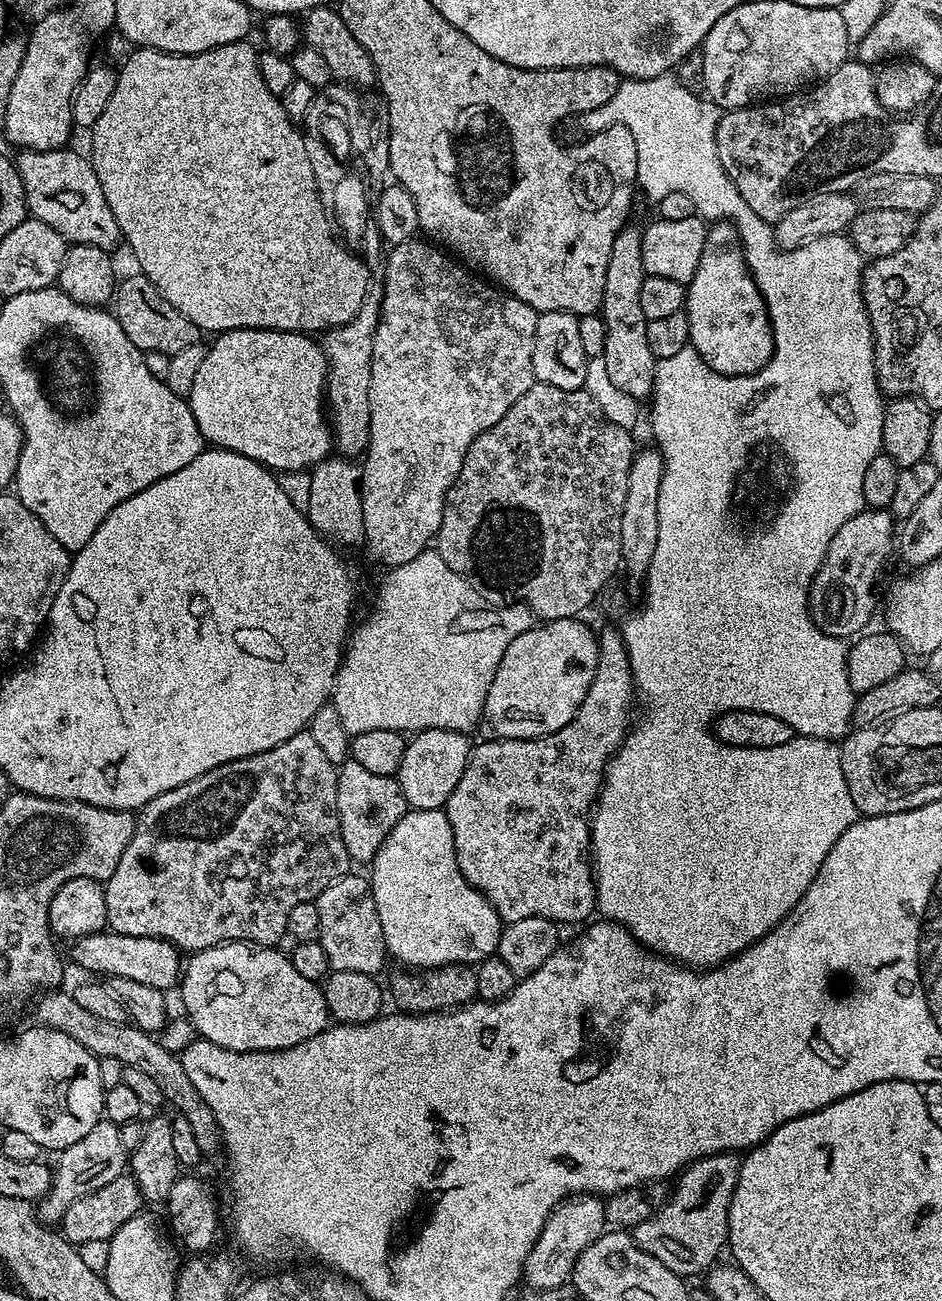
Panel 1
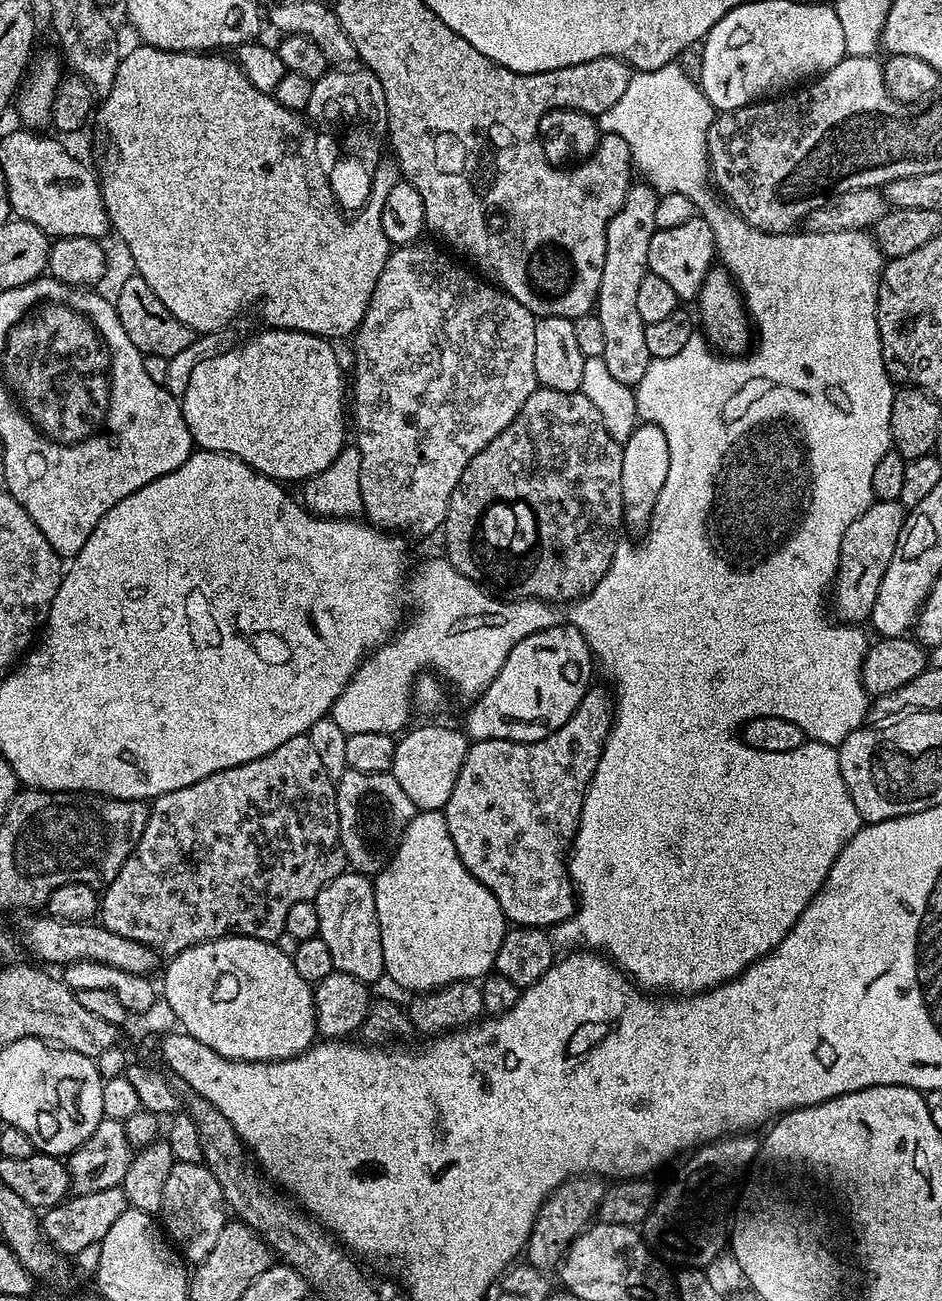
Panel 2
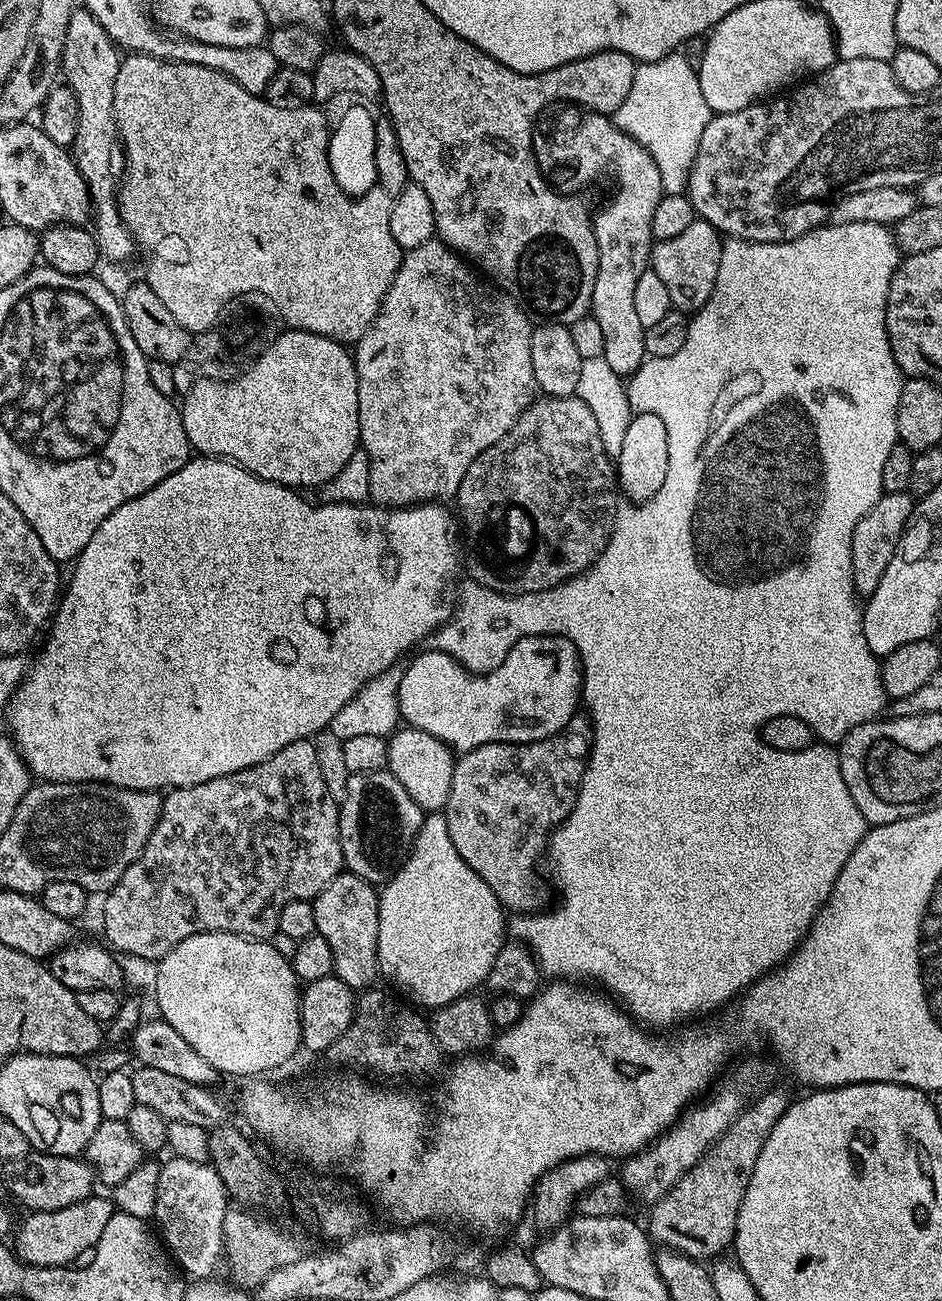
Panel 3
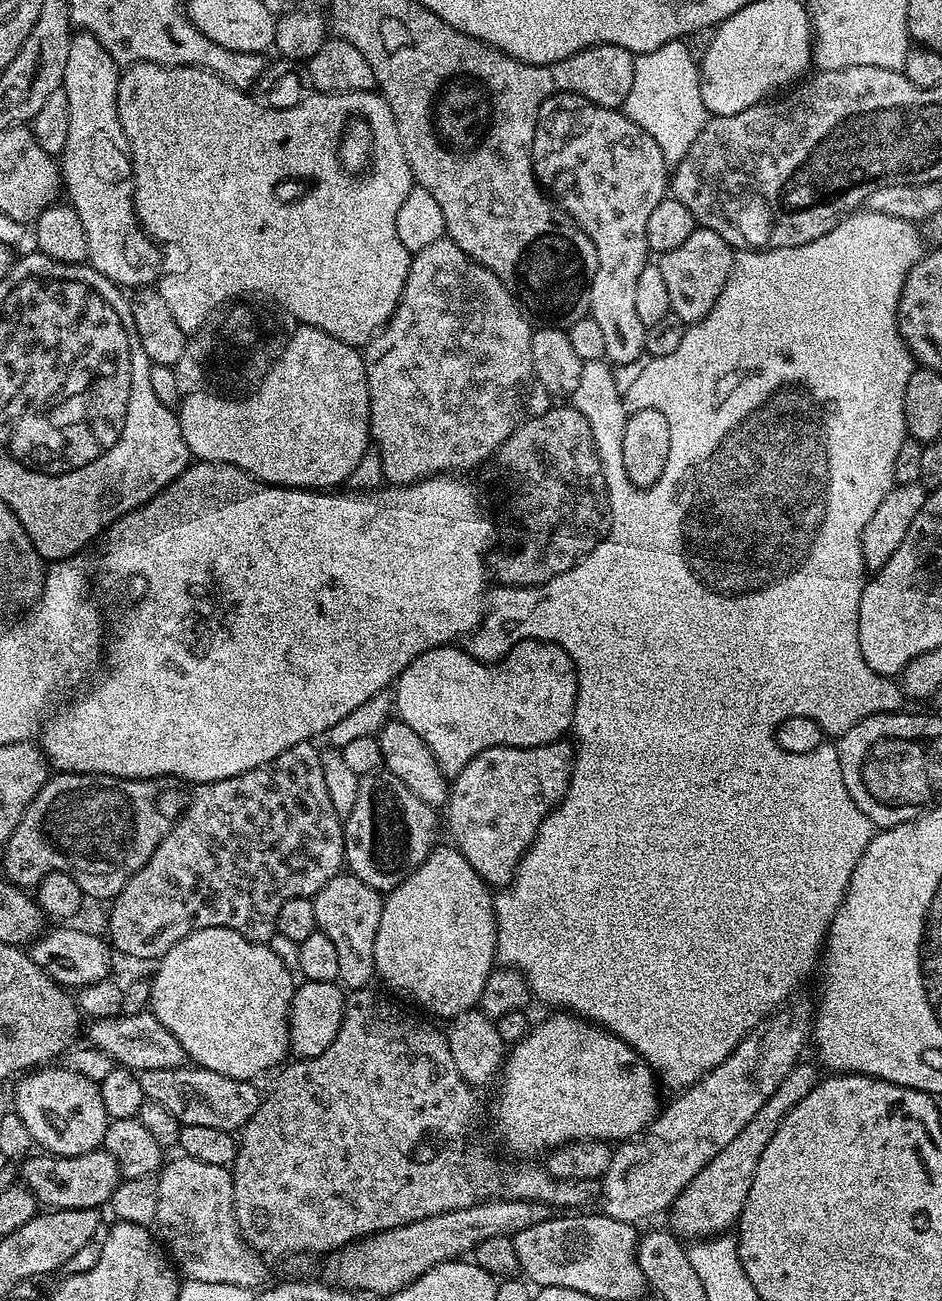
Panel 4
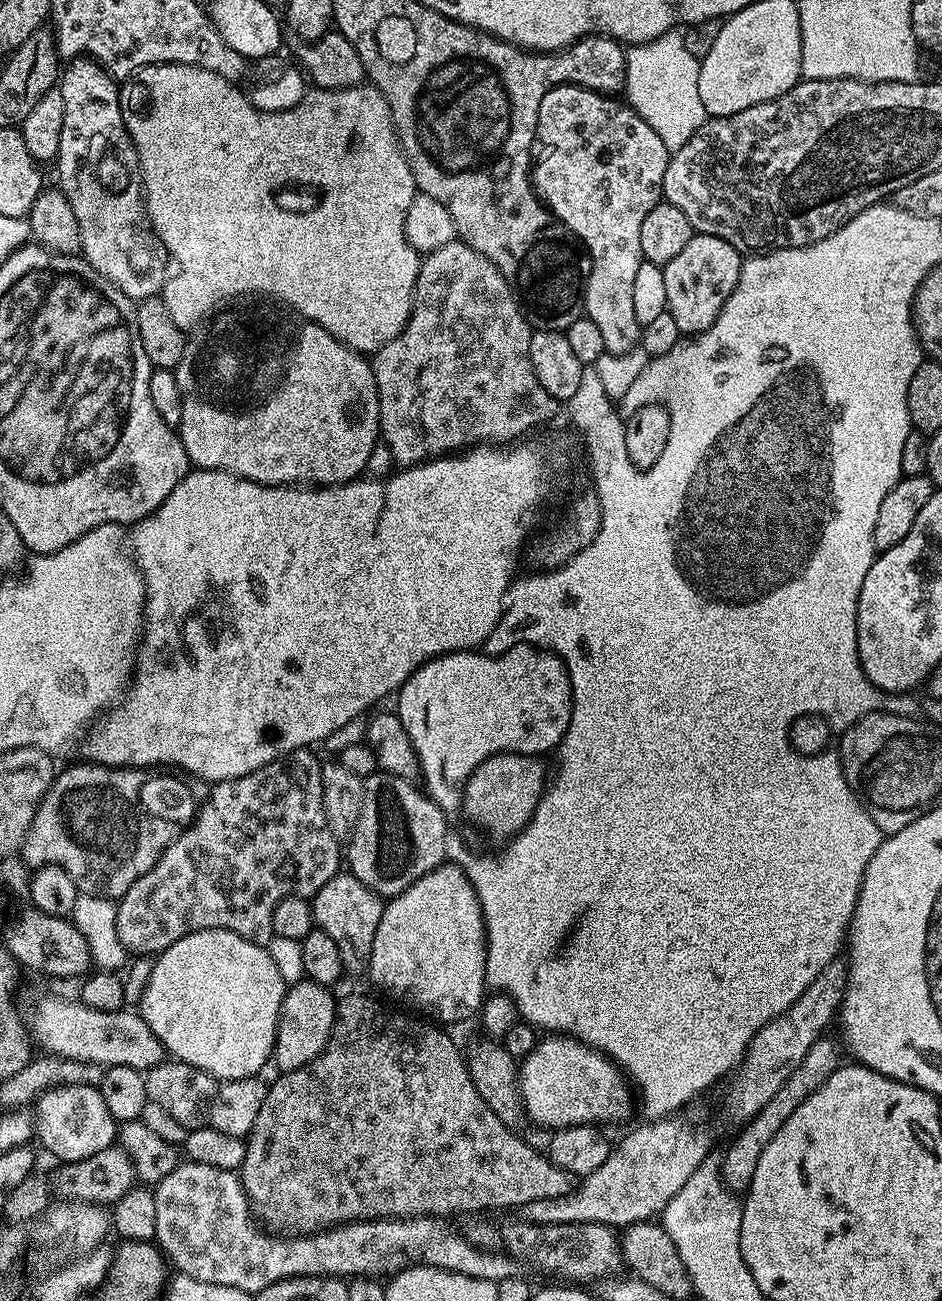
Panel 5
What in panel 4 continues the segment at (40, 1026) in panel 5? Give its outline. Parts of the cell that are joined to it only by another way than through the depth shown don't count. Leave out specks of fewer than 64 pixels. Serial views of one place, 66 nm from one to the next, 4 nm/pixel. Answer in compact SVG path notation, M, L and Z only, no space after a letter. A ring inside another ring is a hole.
M145 1010L138 1014L112 1016L109 1020L97 1020L91 1025L88 1036L91 1047L110 1054L121 1068L130 1068L139 1074L146 1070L159 1068L183 1068L186 1057L178 1038L158 1022L158 1018L151 1011Z

